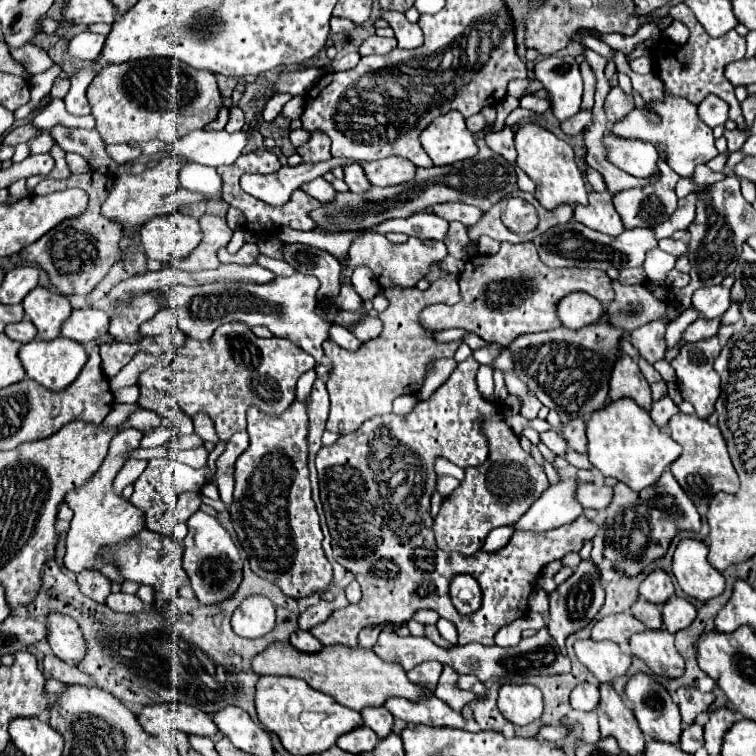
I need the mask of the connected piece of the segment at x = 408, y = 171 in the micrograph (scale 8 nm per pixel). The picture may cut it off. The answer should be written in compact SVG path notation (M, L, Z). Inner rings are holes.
M387 158L387 160L377 160L377 162L363 162L361 164L365 170L367 180L373 186L395 186L411 180L415 174L415 166L409 160L403 158Z

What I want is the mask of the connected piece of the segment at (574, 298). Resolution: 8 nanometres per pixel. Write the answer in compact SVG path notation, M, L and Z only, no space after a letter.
M573 292L557 304L557 314L561 316L563 326L571 330L593 324L599 316L603 316L603 312L603 304L585 292Z

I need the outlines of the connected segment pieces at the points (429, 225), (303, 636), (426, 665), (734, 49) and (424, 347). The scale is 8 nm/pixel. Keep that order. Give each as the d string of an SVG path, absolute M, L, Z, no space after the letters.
M419 212L415 216L411 216L409 220L387 220L375 228L371 228L373 232L403 232L407 236L417 236L423 240L445 240L447 236L447 220L439 218L433 212Z
M297 630L291 636L291 646L295 646L299 652L305 652L305 654L315 654L323 650L323 644L319 644L319 640L311 636L311 632L303 632L303 630Z
M423 662L407 672L407 676L419 684L427 684L427 688L435 688L439 682L439 676L443 672L443 664L439 662Z
M677 4L671 8L671 16L673 20L681 20L685 22L685 26L689 28L691 36L687 40L685 46L673 44L673 42L661 42L655 50L657 56L657 76L663 80L665 90L675 94L675 96L683 96L687 100L691 100L693 104L701 104L705 96L715 94L721 100L725 100L729 104L729 118L733 122L737 122L737 126L743 126L743 114L741 114L741 106L733 94L733 86L725 80L723 70L729 62L741 60L745 56L745 38L741 38L735 30L727 32L725 36L713 38L709 36L703 26L695 20L691 8L687 4Z
M445 276L431 284L429 290L421 292L417 288L387 288L387 292L381 290L381 294L389 300L389 308L379 314L383 322L383 332L379 338L365 342L357 352L347 352L339 348L333 340L327 340L323 344L323 350L327 358L333 362L333 370L329 374L327 390L331 396L331 412L327 420L327 430L337 434L351 434L357 430L365 420L381 414L391 412L391 404L397 396L405 394L419 394L419 388L423 386L427 366L431 360L439 358L453 358L455 350L459 348L459 340L437 344L427 332L423 332L419 326L419 312L439 302L451 305L461 300L459 289L459 276Z

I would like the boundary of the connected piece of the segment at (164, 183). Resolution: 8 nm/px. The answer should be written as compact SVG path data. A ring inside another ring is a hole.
M173 154L173 156L163 158L157 166L145 168L145 172L141 172L141 174L117 176L113 190L109 192L107 200L101 206L101 214L109 220L119 222L123 232L129 232L131 228L141 228L147 220L151 220L155 216L181 212L181 204L175 200L175 192L181 186L179 168L181 168L181 158Z

